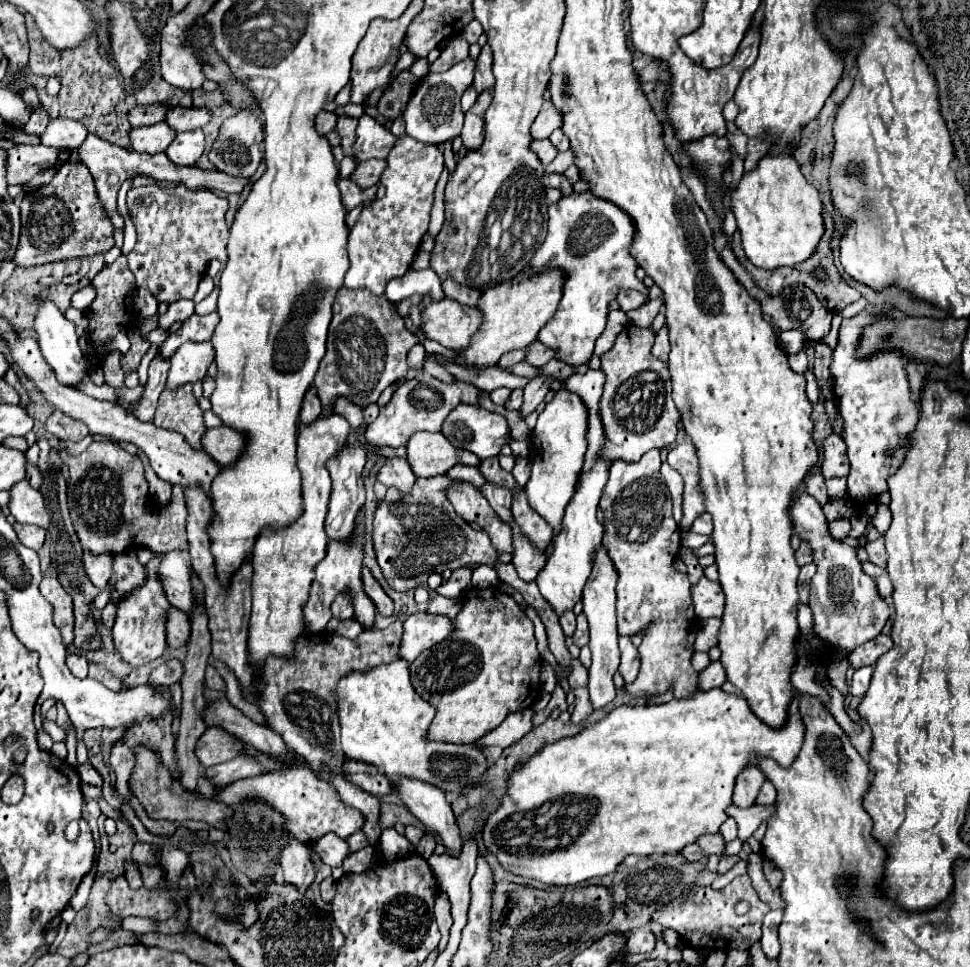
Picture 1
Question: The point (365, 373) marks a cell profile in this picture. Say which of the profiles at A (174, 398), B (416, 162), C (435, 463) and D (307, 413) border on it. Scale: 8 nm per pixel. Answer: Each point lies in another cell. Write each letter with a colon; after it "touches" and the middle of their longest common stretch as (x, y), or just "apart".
A: apart
B: touches (363, 289)
C: apart
D: touches (318, 396)

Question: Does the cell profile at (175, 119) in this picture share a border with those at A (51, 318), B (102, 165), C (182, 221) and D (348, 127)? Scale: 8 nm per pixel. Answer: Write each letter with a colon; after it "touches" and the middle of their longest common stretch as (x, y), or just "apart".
A: apart
B: apart
C: apart
D: apart

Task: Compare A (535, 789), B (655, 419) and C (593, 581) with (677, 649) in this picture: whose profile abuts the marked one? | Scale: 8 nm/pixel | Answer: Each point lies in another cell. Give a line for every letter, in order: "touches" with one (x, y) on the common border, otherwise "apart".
A: touches (685, 696)
B: touches (636, 460)
C: touches (614, 588)

